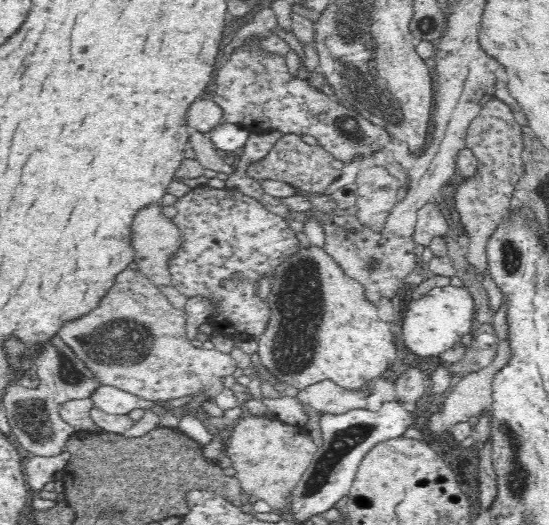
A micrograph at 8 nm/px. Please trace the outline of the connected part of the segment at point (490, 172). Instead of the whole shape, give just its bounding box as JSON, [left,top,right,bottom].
[453,97,525,280]

